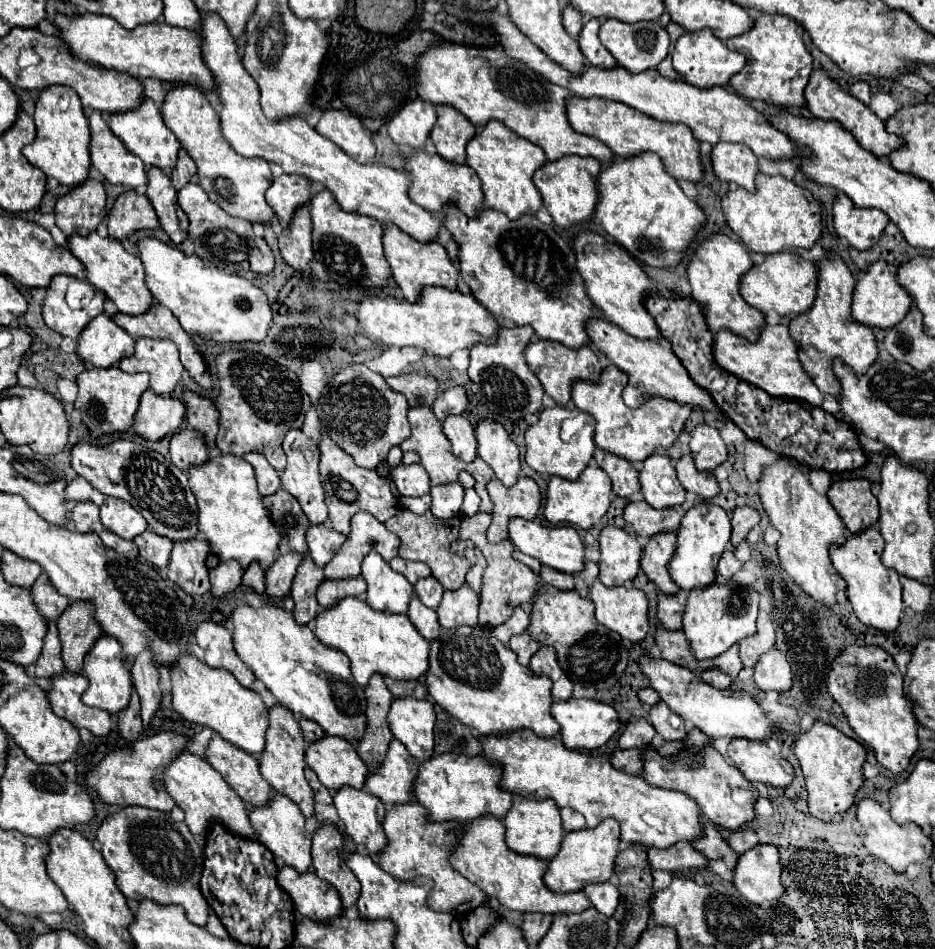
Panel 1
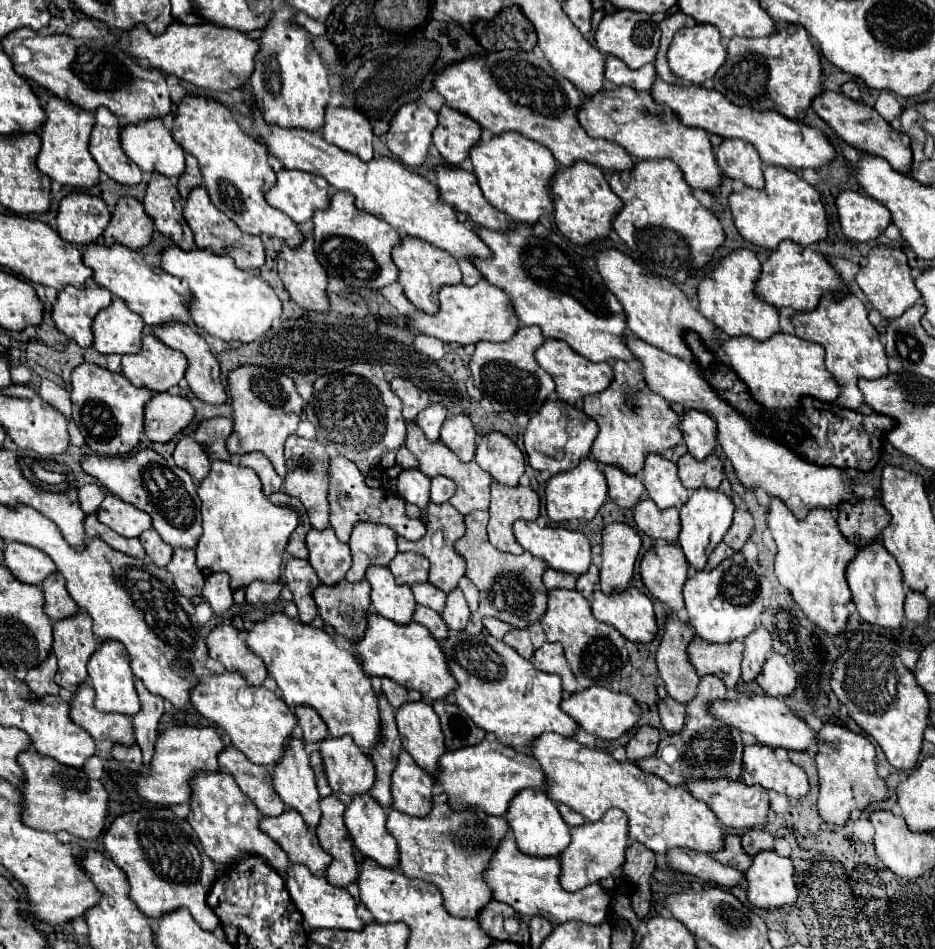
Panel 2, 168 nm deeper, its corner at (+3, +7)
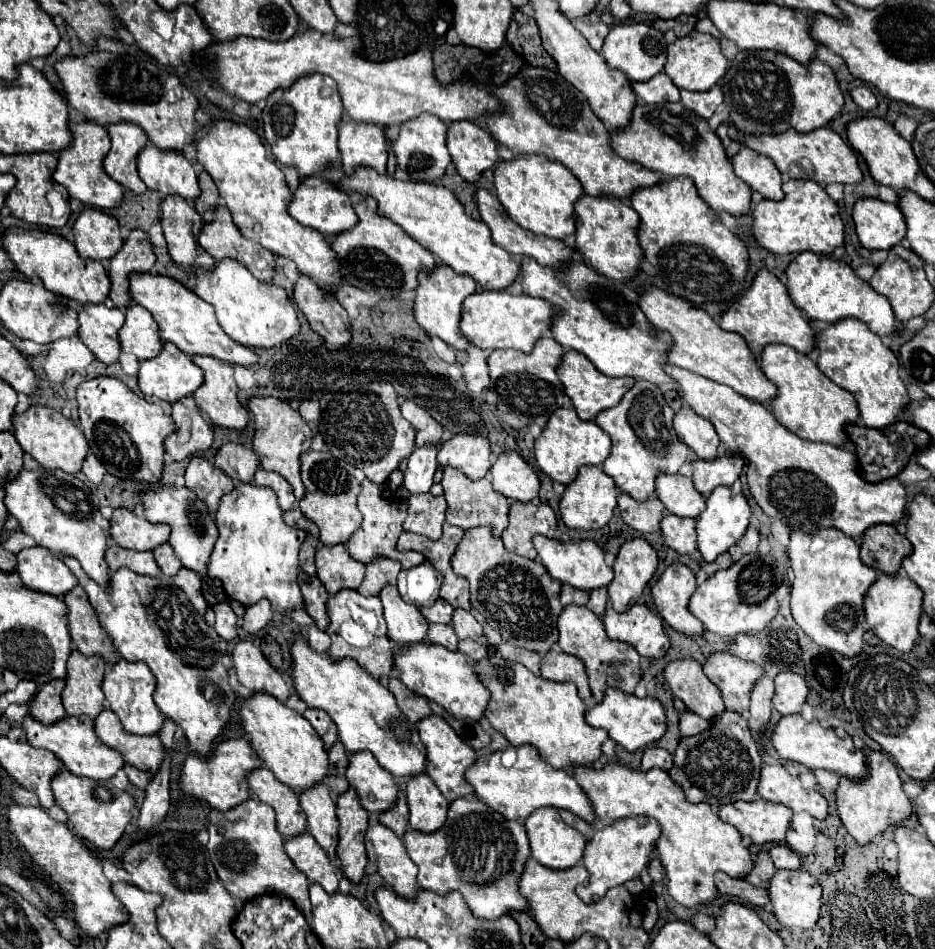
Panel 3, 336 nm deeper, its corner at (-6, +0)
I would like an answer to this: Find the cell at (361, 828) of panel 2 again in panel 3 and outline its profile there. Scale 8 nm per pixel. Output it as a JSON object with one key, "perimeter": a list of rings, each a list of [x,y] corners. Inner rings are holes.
{"perimeter":[[[382,823],[368,825],[366,851],[370,863],[378,865],[382,879],[402,897],[416,893],[416,865],[408,857],[402,839]]]}

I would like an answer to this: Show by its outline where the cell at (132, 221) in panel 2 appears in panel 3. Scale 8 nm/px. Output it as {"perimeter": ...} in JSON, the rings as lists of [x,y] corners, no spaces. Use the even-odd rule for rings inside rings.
{"perimeter":[[[132,229],[130,235],[124,239],[122,249],[110,261],[112,261],[112,267],[110,267],[110,281],[112,281],[110,299],[114,301],[116,307],[130,305],[130,295],[126,293],[128,275],[134,271],[146,273],[156,263],[154,247],[148,239],[148,233],[142,229]]]}

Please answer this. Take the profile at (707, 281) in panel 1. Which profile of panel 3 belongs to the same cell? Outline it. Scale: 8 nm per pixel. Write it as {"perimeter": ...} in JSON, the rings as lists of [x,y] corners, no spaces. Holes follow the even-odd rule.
{"perimeter":[[[760,269],[750,289],[730,309],[722,311],[720,327],[726,331],[740,333],[748,347],[756,351],[756,355],[762,351],[764,345],[770,343],[784,343],[798,349],[800,353],[808,353],[814,345],[814,333],[808,325],[808,319],[800,313],[800,309],[794,307],[786,287],[768,269]]]}

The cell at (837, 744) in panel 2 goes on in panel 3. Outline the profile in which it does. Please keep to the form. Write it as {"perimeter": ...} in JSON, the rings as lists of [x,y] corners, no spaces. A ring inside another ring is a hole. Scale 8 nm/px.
{"perimeter":[[[862,749],[866,755],[868,775],[864,779],[850,779],[840,777],[838,789],[836,789],[836,809],[840,815],[840,821],[844,823],[846,831],[860,843],[866,845],[872,841],[872,837],[884,833],[890,825],[902,823],[912,813],[912,803],[902,791],[902,781],[898,777],[896,765],[888,759],[888,755],[874,751],[874,749]]]}

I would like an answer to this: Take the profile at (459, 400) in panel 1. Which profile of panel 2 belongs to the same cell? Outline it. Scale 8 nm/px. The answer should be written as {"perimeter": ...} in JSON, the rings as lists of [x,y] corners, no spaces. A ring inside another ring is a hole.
{"perimeter":[[[429,404],[419,416],[417,416],[417,426],[425,432],[425,438],[431,438],[431,440],[437,440],[439,438],[439,430],[443,426],[447,418],[447,410],[443,406],[437,406],[437,404]]]}

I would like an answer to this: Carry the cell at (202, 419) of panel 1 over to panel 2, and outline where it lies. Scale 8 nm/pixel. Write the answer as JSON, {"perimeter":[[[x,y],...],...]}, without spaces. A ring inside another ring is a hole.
{"perimeter":[[[213,418],[203,422],[195,430],[195,440],[201,444],[201,448],[207,452],[209,460],[231,460],[231,454],[227,452],[227,438],[233,432],[233,422],[229,418]]]}

